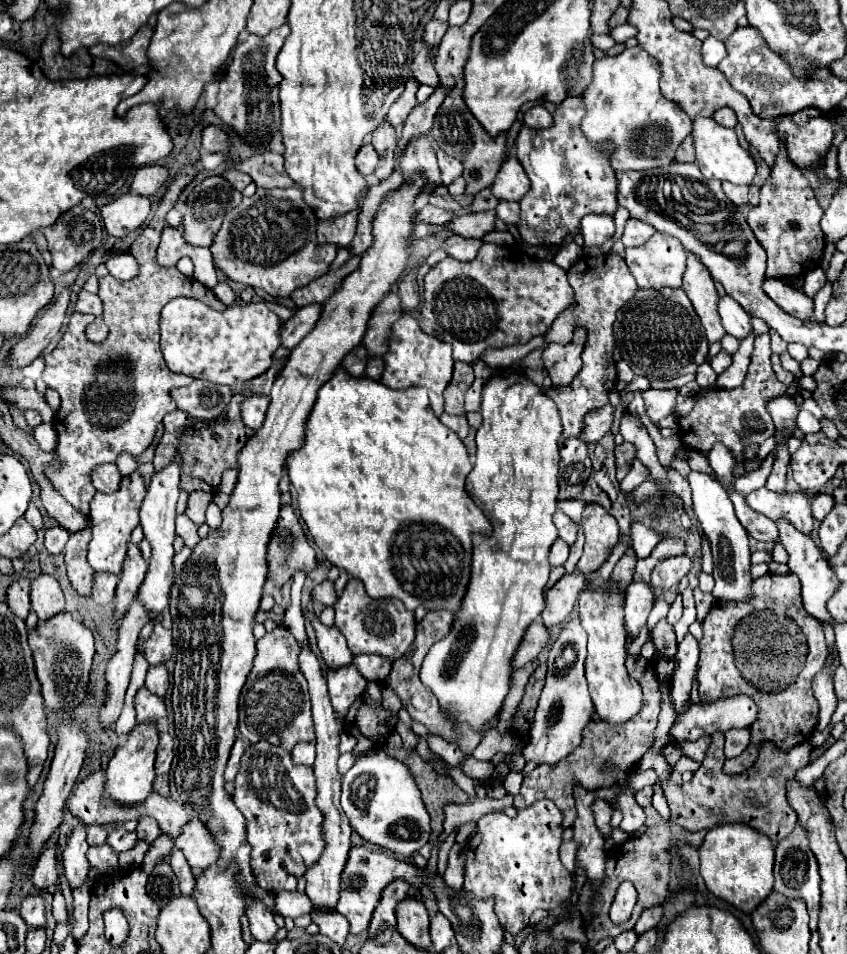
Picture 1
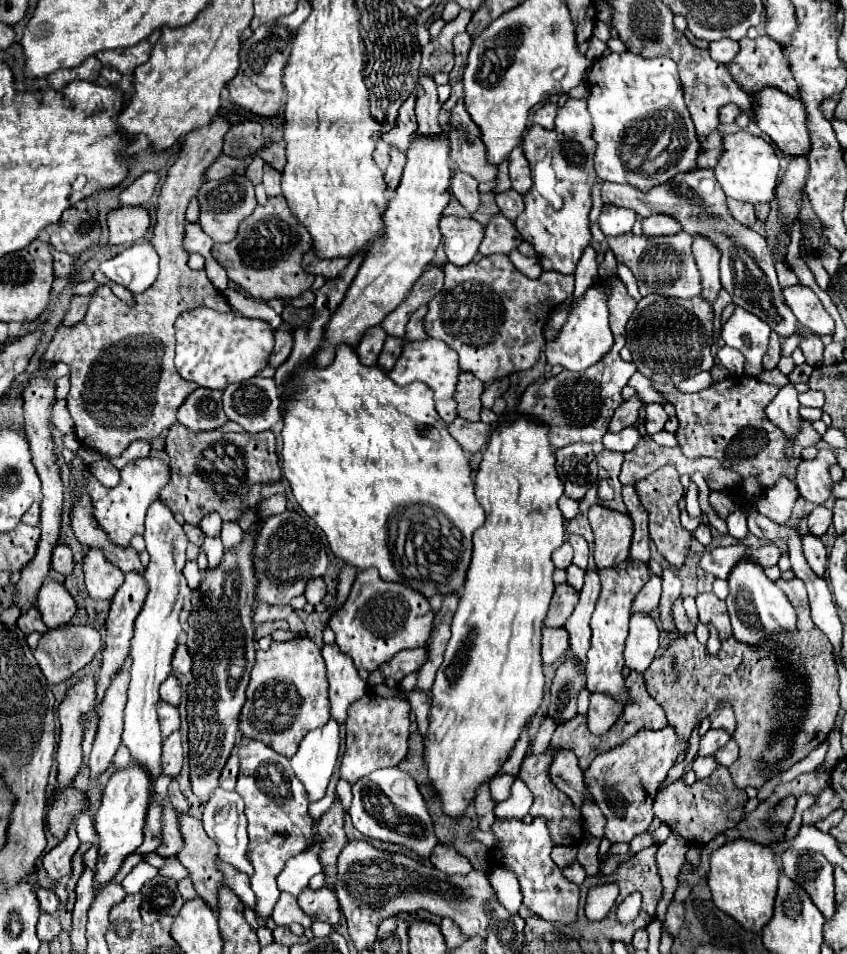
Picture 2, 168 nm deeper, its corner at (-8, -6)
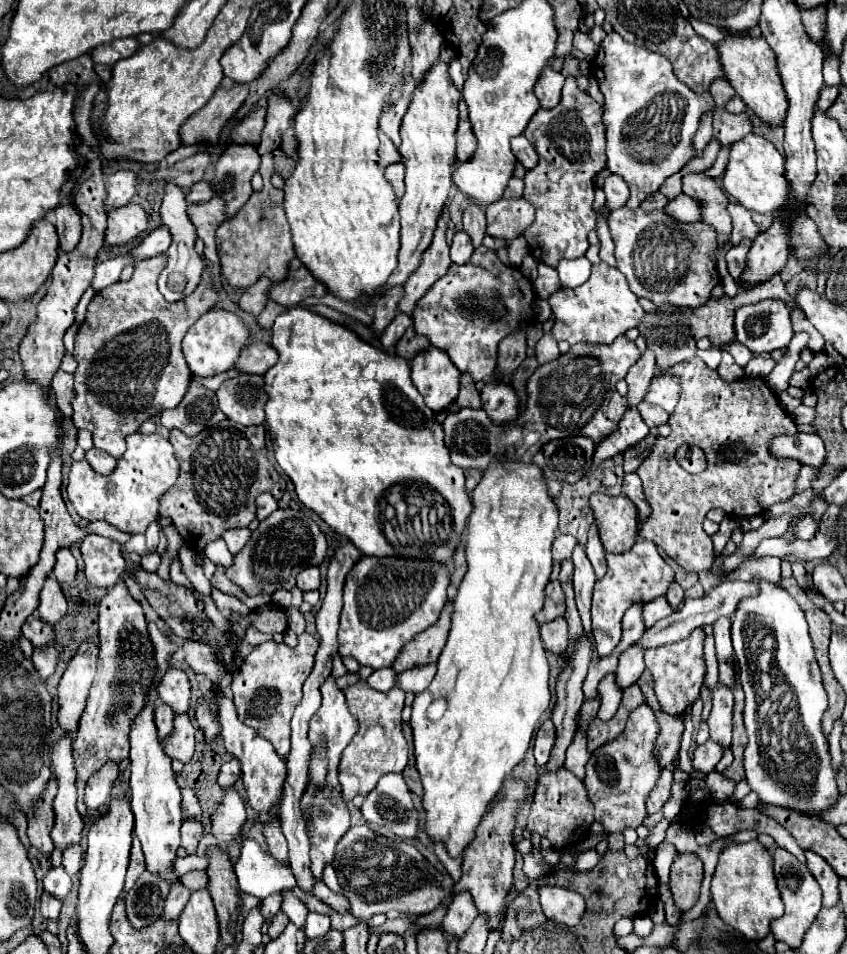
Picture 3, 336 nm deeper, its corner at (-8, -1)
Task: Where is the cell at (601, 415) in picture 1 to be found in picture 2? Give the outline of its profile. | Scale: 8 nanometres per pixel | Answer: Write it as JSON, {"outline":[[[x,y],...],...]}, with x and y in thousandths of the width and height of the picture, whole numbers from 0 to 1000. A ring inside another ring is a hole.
{"outline":[[[749,415],[746,419],[741,421],[734,421],[727,430],[725,430],[725,436],[723,436],[723,442],[720,442],[720,449],[718,453],[732,453],[741,447],[746,447],[753,438],[753,428],[758,426],[758,419],[753,415]]]}

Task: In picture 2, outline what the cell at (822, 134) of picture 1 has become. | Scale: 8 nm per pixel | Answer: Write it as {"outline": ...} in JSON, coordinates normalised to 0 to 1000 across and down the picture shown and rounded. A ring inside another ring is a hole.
{"outline":[[[902,92],[900,96],[893,99],[890,103],[890,126],[895,130],[895,134],[907,140],[911,145],[911,149],[921,155],[921,159],[926,159],[928,164],[949,164],[954,161],[959,149],[956,149],[956,140],[954,140],[954,119],[947,107],[935,105],[933,101],[928,101],[926,96],[921,96],[919,92]]]}

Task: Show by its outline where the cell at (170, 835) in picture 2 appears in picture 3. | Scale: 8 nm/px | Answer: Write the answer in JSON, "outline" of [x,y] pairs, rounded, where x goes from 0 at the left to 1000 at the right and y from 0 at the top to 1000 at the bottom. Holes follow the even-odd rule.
{"outline":[[[220,858],[215,863],[215,888],[222,892],[222,894],[231,894],[231,888],[241,875],[241,865],[238,861],[227,861],[227,858]]]}

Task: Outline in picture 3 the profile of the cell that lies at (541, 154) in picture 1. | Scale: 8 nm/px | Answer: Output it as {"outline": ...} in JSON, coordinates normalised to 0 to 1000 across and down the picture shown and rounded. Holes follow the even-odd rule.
{"outline":[[[668,81],[664,91],[664,104],[652,114],[635,114],[628,127],[623,129],[619,142],[626,150],[630,150],[638,169],[630,177],[621,179],[619,192],[619,209],[623,209],[633,217],[630,234],[619,242],[619,251],[623,253],[628,269],[635,274],[656,280],[661,271],[682,271],[694,261],[694,242],[704,238],[704,223],[699,219],[701,211],[701,186],[708,177],[715,175],[715,144],[713,144],[713,129],[708,127],[711,112],[689,95],[682,93],[678,81]]]}

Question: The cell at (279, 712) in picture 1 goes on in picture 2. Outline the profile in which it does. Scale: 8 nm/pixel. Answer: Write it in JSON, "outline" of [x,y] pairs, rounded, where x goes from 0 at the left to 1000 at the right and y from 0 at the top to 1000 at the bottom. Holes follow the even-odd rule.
{"outline":[[[345,669],[338,673],[321,673],[321,677],[312,683],[302,683],[302,698],[298,700],[295,719],[290,725],[293,734],[283,748],[283,767],[290,774],[302,774],[328,790],[335,790],[338,795],[345,795],[349,788],[354,776],[371,763],[378,763],[387,757],[390,744],[387,744],[387,715],[385,715],[385,700],[378,686],[378,679],[366,669]]]}

